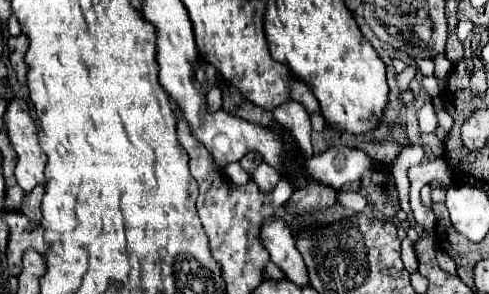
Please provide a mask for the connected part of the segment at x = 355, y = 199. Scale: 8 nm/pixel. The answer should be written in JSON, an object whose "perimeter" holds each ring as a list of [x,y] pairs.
{"perimeter":[[[339,192],[339,200],[353,212],[363,212],[367,200],[359,192]]]}

